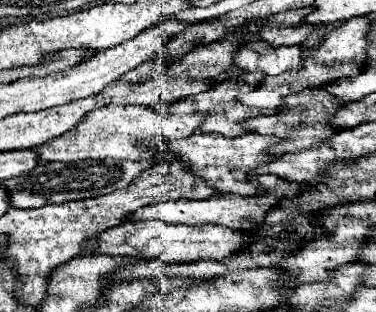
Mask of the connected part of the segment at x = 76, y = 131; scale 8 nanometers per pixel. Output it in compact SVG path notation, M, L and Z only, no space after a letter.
M108 105L90 111L80 125L70 129L68 133L38 145L34 151L38 153L40 161L62 161L62 163L74 163L74 161L84 161L84 159L148 159L152 161L152 155L146 155L140 147L138 141L148 139L148 137L168 137L168 139L178 139L178 137L188 137L194 133L196 127L204 117L200 113L190 113L190 115L160 115L150 107L122 107L122 105Z

